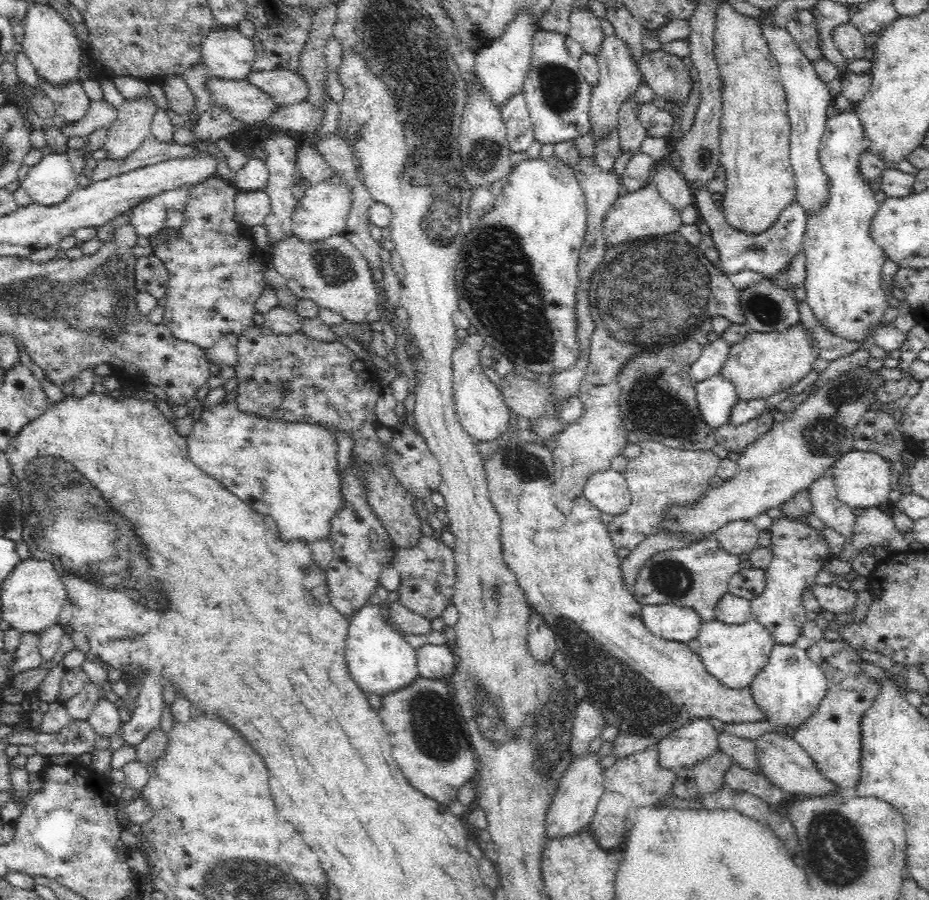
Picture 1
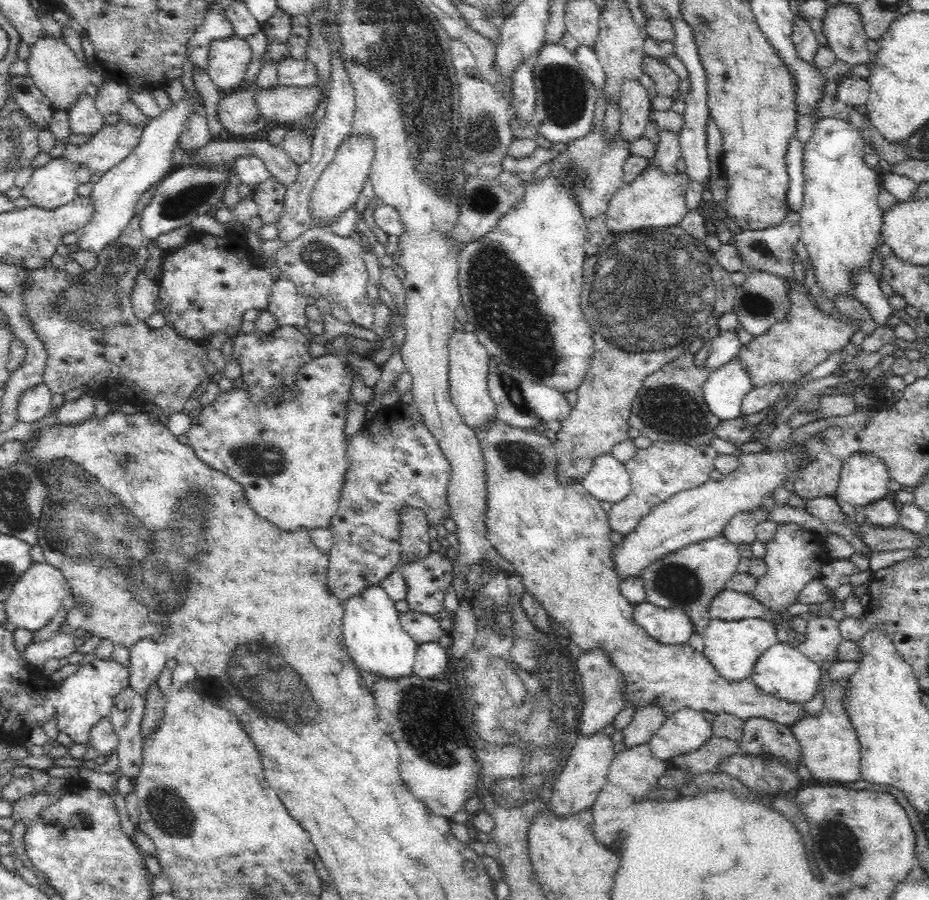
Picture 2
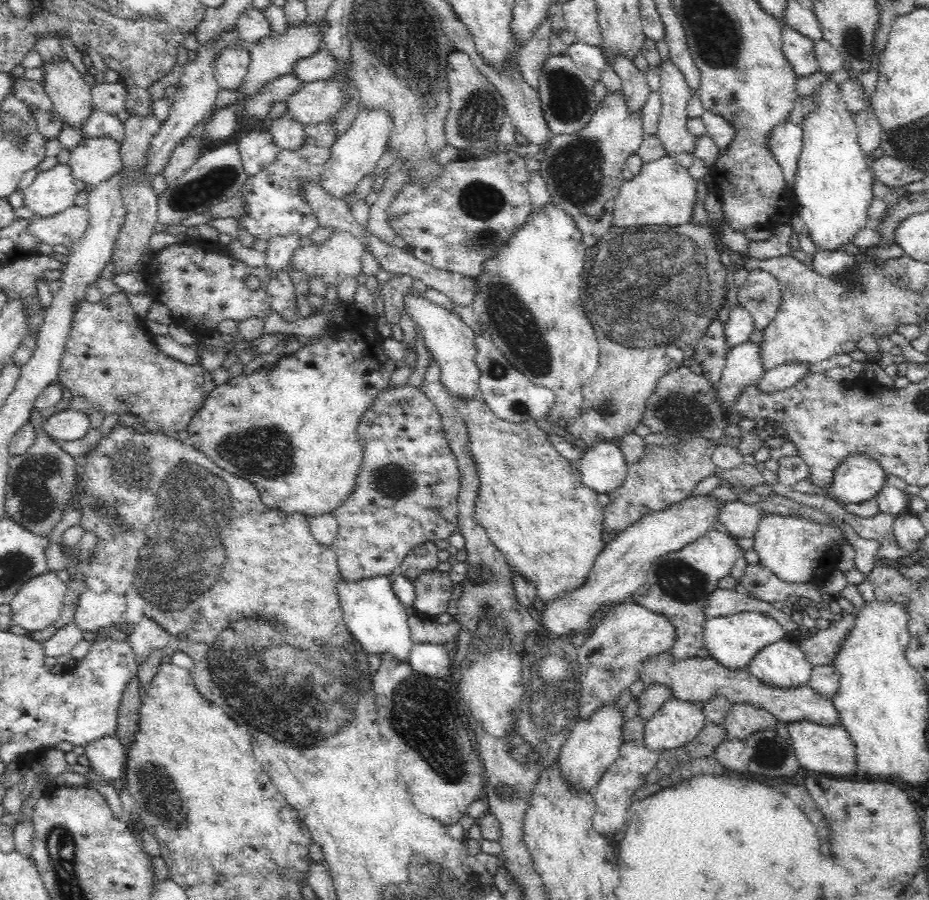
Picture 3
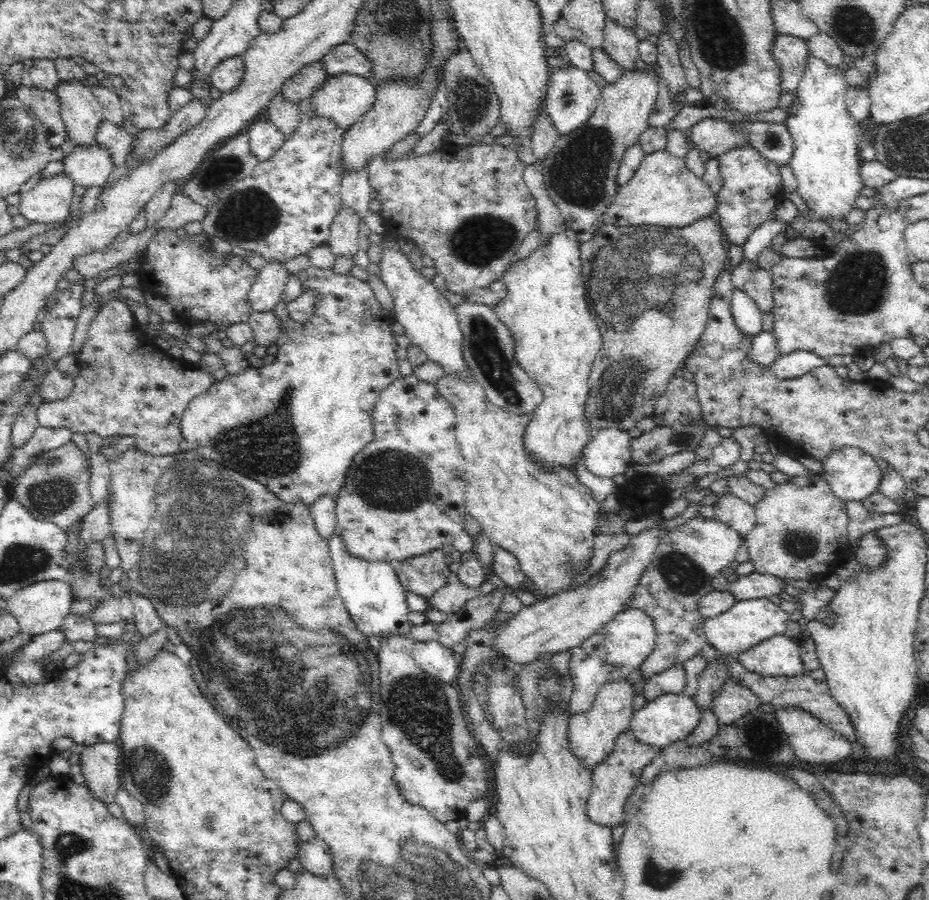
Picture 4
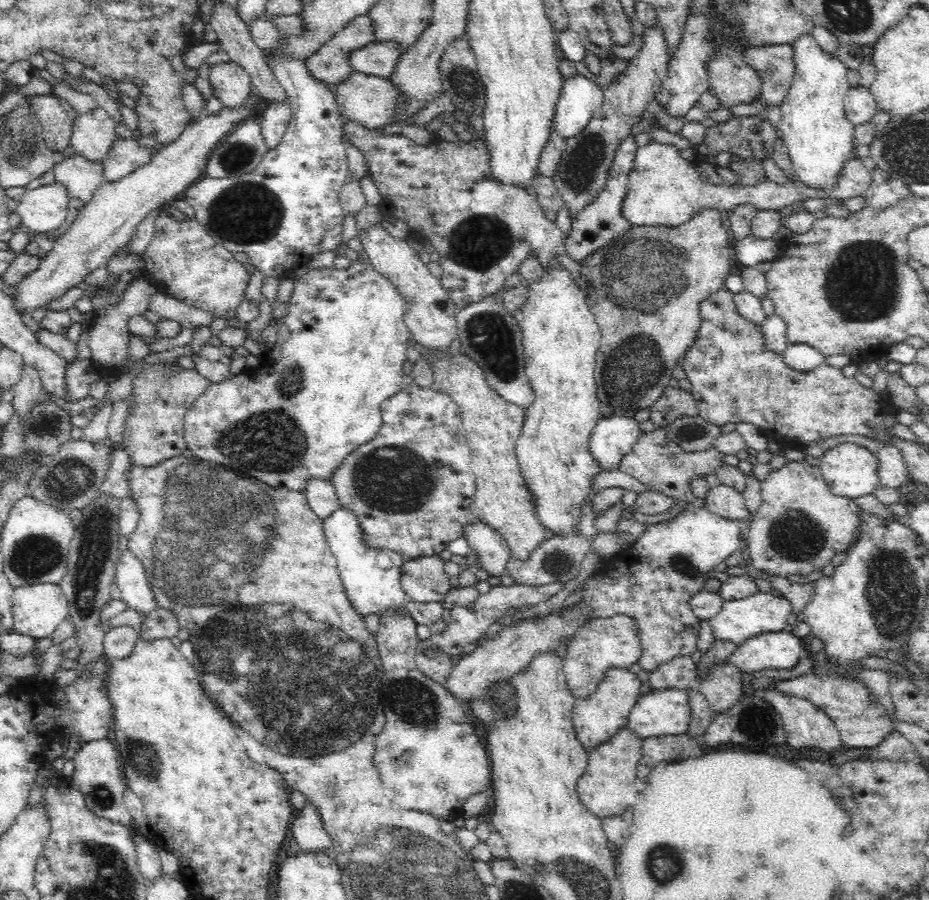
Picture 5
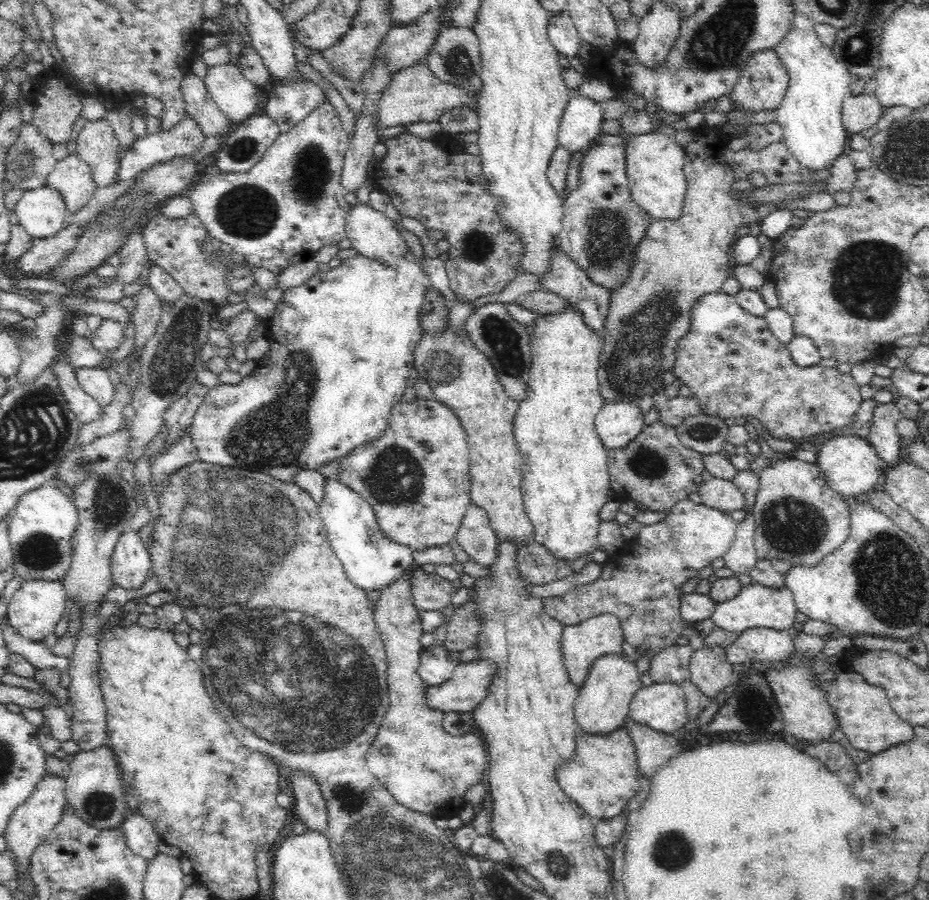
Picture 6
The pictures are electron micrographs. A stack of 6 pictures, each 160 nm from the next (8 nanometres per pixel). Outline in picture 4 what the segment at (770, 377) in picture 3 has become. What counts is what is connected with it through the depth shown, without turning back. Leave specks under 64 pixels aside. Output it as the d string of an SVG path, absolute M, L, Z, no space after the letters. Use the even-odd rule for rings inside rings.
M796 351L780 355L770 365L770 370L778 380L795 379L804 376L818 366L826 364L825 359L806 351Z

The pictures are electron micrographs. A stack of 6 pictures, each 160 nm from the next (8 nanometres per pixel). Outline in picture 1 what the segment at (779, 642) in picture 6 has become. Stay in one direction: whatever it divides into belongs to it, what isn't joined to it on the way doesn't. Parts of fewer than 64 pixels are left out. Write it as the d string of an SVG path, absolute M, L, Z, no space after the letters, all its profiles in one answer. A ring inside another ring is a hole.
M775 644L766 666L753 681L749 687L751 696L757 708L764 713L764 719L758 721L760 723L766 721L772 725L768 732L776 732L784 736L791 736L826 698L825 675L807 656L807 652L799 650L795 645Z

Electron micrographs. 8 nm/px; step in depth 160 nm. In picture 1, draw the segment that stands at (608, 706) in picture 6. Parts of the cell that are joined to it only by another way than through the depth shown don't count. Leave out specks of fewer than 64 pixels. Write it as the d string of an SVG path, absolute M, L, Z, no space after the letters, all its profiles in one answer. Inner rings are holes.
M596 754L576 757L565 771L564 776L559 780L556 792L550 801L545 814L545 837L550 838L567 837L582 829L590 829L596 807L605 791L603 773L600 768Z

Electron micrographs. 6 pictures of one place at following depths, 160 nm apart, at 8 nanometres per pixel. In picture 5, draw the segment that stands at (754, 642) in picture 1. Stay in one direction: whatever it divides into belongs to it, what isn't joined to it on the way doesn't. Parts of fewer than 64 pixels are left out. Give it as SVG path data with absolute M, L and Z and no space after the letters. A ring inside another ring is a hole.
M756 592L738 600L725 601L720 612L708 621L708 625L712 629L715 640L732 642L738 647L744 644L746 640L750 640L751 637L787 630L787 618L792 613L789 600L786 600L784 596L778 598L772 593Z

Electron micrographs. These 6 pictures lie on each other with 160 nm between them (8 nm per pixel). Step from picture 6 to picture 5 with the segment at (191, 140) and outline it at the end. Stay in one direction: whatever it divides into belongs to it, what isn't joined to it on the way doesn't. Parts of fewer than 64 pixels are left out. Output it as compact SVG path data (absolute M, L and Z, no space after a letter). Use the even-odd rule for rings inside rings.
M116 136L109 155L102 161L104 164L103 179L106 182L114 183L129 176L134 170L146 164L162 148L163 146L158 144L156 149L151 152L140 146L137 140Z

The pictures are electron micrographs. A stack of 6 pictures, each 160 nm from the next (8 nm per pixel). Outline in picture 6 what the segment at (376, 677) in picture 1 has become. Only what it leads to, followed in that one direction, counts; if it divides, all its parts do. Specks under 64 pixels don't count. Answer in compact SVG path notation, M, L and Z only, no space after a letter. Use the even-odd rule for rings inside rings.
M336 478L326 480L319 513L334 554L342 560L346 574L364 592L381 591L411 571L414 564L410 547L394 543L378 528L373 508L353 489Z

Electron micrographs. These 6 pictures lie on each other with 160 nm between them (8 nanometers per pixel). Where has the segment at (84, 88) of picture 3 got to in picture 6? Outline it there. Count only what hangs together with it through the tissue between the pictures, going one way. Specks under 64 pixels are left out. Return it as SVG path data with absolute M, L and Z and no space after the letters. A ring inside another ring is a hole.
M100 118L87 120L77 133L76 153L91 169L91 176L98 187L113 184L120 164L121 147L111 124Z

